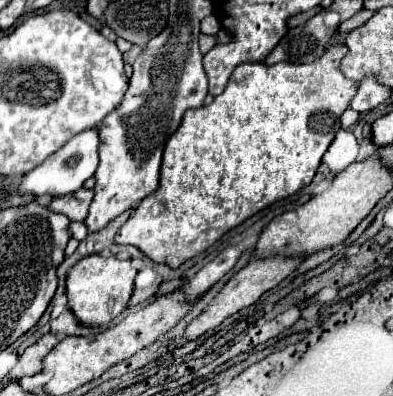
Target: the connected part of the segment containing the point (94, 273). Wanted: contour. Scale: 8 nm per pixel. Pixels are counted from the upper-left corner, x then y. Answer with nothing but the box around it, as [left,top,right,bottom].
[67,256,137,326]

